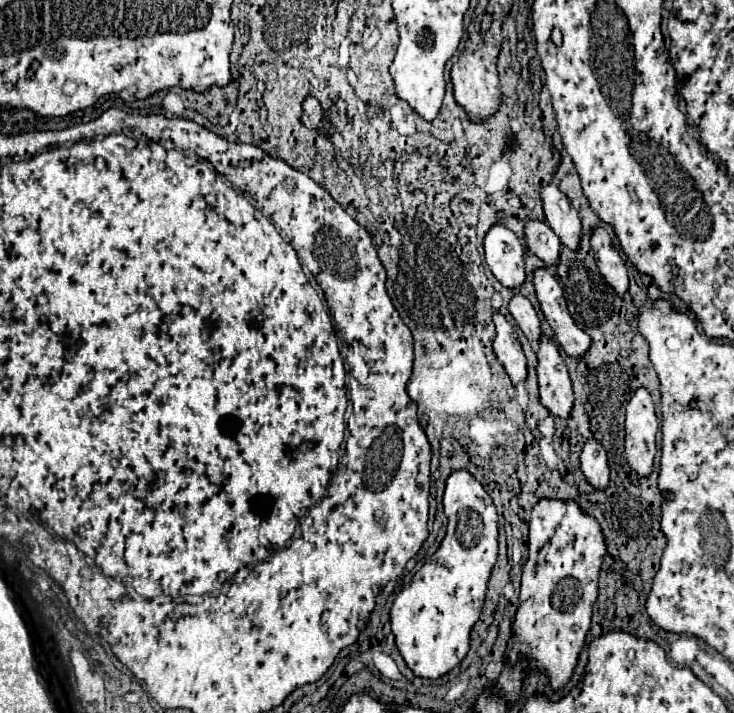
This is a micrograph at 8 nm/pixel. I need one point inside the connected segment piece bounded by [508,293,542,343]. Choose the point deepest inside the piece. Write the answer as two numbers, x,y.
521,309

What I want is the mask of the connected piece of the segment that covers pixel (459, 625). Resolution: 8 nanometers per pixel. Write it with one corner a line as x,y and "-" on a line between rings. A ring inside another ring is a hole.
454,471
448,477
446,491
444,491
444,513
448,517
448,531
444,541
440,543
432,559
424,563
420,571
416,571
412,583
398,593
390,609
392,633
396,637
396,647
400,655
404,657
406,665
412,669
416,677
426,677
426,679
438,679
446,675
448,671
458,667
466,657
470,649
470,631
480,619
480,611
486,595
486,583
498,557
496,507
490,495
486,493
486,489
468,471

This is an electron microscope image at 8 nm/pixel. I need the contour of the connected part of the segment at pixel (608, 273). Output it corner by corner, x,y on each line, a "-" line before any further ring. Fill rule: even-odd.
594,229
592,233
592,251
596,257
596,265
606,279
606,283
618,293
618,297
624,297
628,291
628,273
626,265
620,257
620,253
614,249
610,235
604,229

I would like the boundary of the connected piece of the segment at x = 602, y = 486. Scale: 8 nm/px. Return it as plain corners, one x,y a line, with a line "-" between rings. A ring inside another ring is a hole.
590,439
580,455
580,469
586,477
586,481
596,489
596,491
606,491
608,487
608,461
606,461
606,451
604,447

